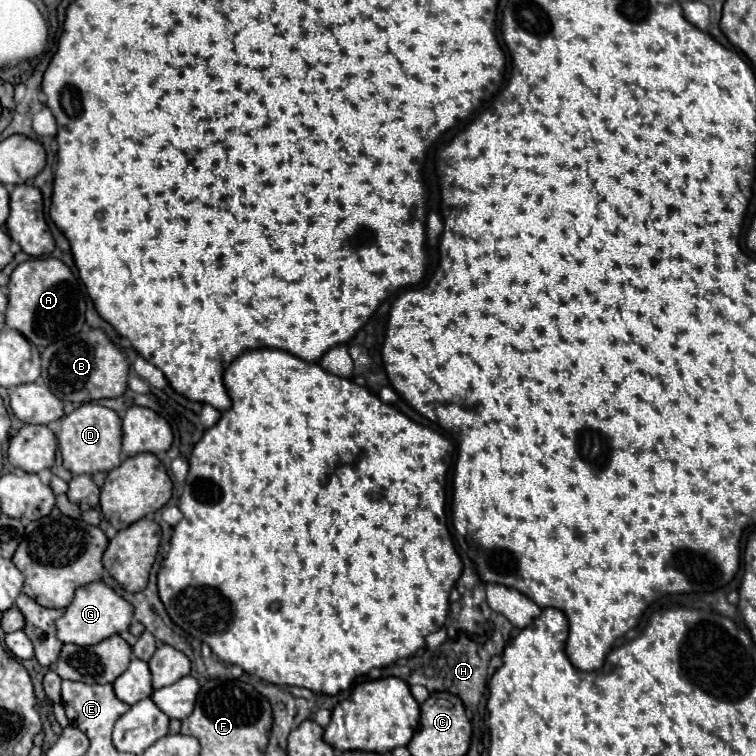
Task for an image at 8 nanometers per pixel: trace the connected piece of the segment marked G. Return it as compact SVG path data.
M88 583L84 587L76 589L74 601L66 607L64 615L56 621L56 633L62 643L74 643L74 645L96 645L102 639L108 639L116 633L122 633L130 627L134 615L132 603L128 603L124 597L120 597L112 587L106 583Z

